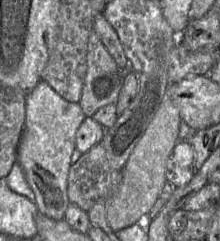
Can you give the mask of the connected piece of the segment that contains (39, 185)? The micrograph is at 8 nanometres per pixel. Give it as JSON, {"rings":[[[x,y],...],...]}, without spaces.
{"rings":[[[40,81],[27,95],[26,120],[17,150],[17,162],[20,164],[26,180],[35,194],[34,202],[38,212],[54,220],[63,219],[70,206],[67,194],[67,180],[69,169],[72,165],[71,156],[76,149],[76,132],[85,118],[86,115],[78,102],[68,102],[46,81]]]}

